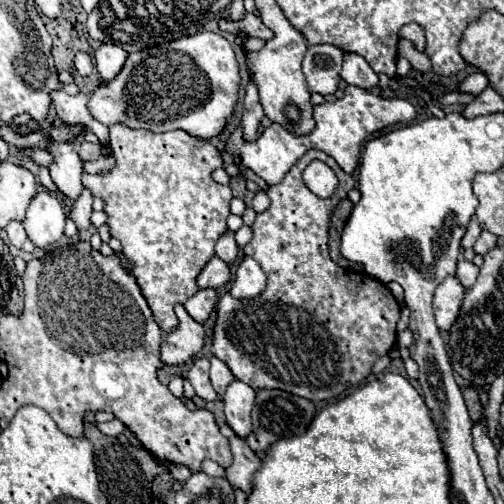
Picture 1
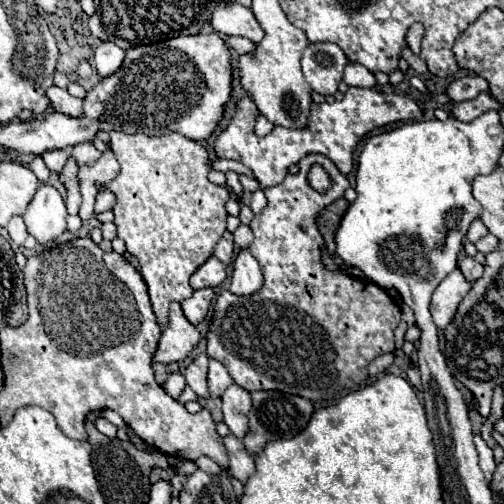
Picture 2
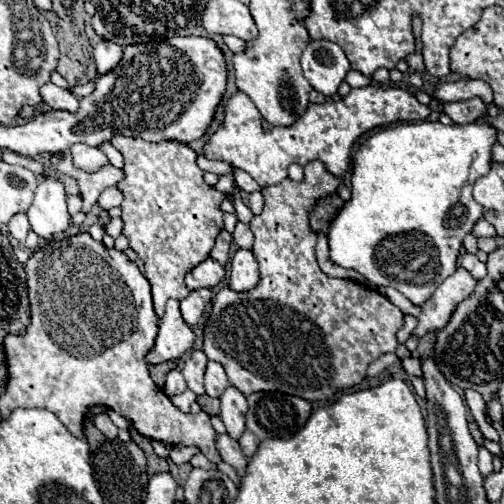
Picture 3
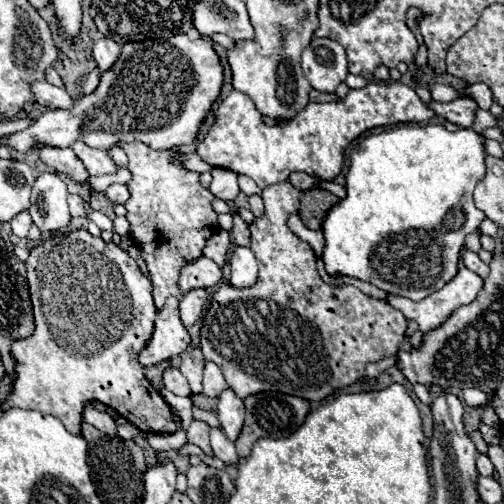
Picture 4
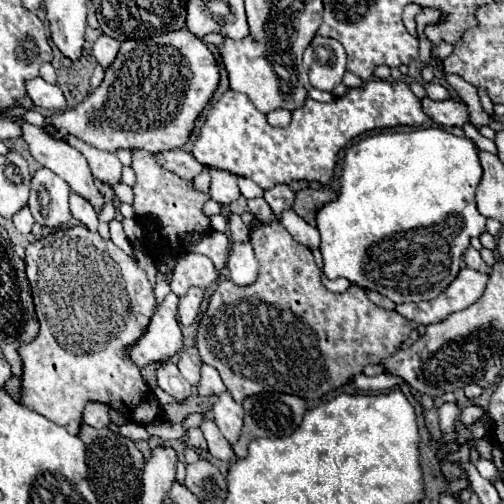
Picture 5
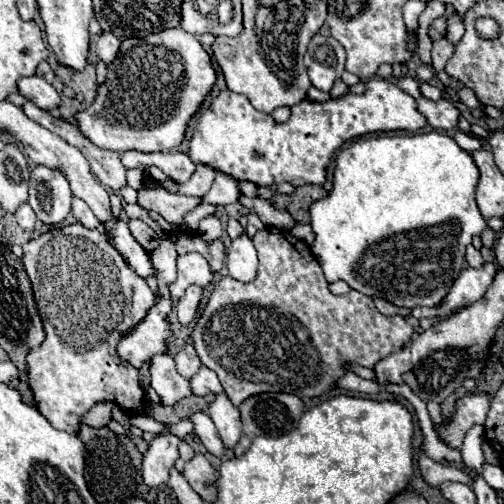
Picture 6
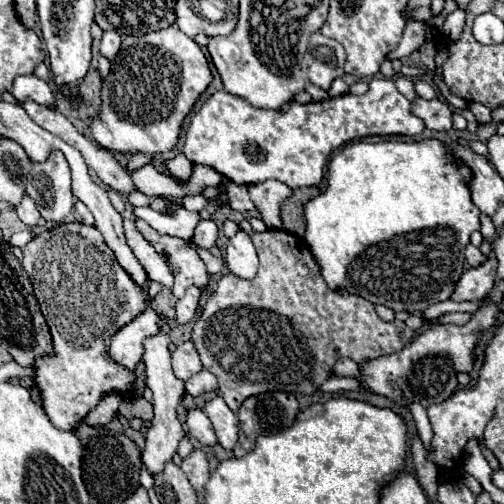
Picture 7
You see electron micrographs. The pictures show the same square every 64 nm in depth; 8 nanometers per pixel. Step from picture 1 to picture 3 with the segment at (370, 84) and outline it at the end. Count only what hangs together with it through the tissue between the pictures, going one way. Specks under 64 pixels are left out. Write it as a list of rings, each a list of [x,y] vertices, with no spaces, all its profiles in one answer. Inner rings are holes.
[[[352,70],[352,72],[348,72],[346,82],[348,82],[352,88],[362,88],[362,86],[368,86],[372,80],[370,80],[370,78],[366,78],[366,76],[362,76],[360,72]]]

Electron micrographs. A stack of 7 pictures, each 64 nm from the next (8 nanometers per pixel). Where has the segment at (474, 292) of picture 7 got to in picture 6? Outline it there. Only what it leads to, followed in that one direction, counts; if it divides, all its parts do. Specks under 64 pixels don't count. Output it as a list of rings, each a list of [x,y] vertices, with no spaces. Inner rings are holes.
[[[484,264],[478,270],[466,268],[466,270],[462,270],[458,280],[450,288],[448,296],[442,300],[444,306],[440,306],[440,308],[414,308],[412,316],[418,320],[426,318],[426,316],[436,316],[436,314],[446,316],[446,314],[452,314],[458,306],[470,306],[484,296],[484,292],[492,284],[494,276],[496,276],[494,264]]]

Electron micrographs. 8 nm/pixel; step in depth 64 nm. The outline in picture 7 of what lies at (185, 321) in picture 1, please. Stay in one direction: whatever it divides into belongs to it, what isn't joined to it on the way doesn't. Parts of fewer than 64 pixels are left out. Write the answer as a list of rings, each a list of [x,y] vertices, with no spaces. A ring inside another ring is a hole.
[[[146,308],[142,314],[138,314],[132,322],[128,322],[126,326],[122,326],[110,340],[110,348],[108,348],[108,356],[134,370],[134,366],[142,360],[142,340],[146,336],[156,334],[156,312],[152,308]]]

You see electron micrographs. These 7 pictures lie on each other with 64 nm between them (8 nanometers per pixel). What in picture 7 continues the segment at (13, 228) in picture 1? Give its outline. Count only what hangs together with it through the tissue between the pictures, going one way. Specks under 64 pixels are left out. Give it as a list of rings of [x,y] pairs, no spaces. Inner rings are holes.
[[[26,194],[26,196],[22,198],[22,202],[16,206],[16,212],[18,212],[20,220],[22,220],[26,226],[30,226],[30,228],[34,228],[36,222],[40,220],[38,206],[36,206],[36,202],[34,202],[28,194]]]

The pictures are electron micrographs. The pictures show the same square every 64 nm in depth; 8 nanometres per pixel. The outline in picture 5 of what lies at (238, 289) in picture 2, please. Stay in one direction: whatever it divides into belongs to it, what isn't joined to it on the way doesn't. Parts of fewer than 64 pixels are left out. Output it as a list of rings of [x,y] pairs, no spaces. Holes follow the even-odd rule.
[[[234,242],[230,246],[228,270],[230,270],[230,280],[234,284],[246,286],[256,280],[258,262],[256,262],[256,254],[254,254],[250,242]]]

